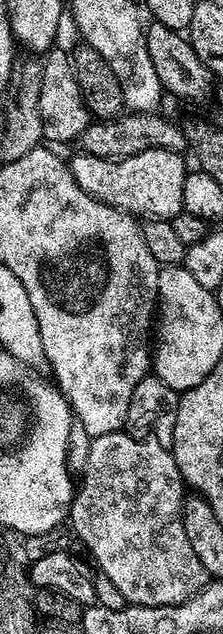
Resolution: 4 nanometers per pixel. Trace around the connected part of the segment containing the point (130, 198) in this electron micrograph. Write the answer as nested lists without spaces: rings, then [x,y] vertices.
[[[150,149],[141,155],[120,157],[118,161],[101,159],[82,151],[70,158],[72,179],[97,200],[129,213],[136,219],[170,219],[184,212],[182,188],[185,187],[188,166],[183,166],[183,157],[173,151]]]

